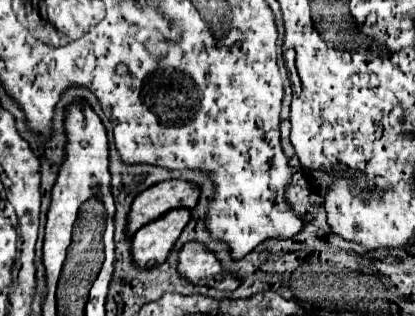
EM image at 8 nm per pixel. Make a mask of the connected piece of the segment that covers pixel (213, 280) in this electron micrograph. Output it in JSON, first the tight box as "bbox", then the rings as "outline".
{"bbox":[178,240,242,290],"outline":[[[198,240],[182,246],[178,270],[182,276],[188,276],[192,284],[206,284],[218,290],[236,290],[242,284],[242,278],[236,274],[228,274],[216,254],[206,250]]]}

